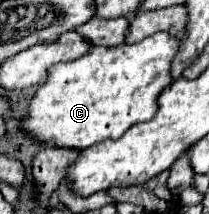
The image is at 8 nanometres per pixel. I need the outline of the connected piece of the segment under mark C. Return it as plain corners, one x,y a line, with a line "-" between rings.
158,32
132,46
122,44
112,50
96,46
74,62
52,66
48,70
46,82
40,84
36,94
32,96
24,122
20,124
20,130
32,136
34,142
38,144
52,142
58,148
72,148
72,150
84,150
102,140
118,140
132,124
146,122
156,114
156,98
160,96
160,90
164,90
164,86
172,82
170,64
176,54
178,42
180,36
168,36
164,32

